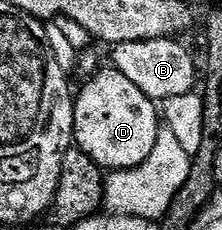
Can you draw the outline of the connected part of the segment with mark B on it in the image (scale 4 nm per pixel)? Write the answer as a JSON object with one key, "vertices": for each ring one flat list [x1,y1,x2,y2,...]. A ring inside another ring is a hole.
{"vertices":[[170,37,122,43,111,50,111,64,122,71,122,75,126,75,126,79,137,85,138,91,142,91,151,101,163,103,174,95,186,95,197,88,196,61,191,51,180,43]]}

